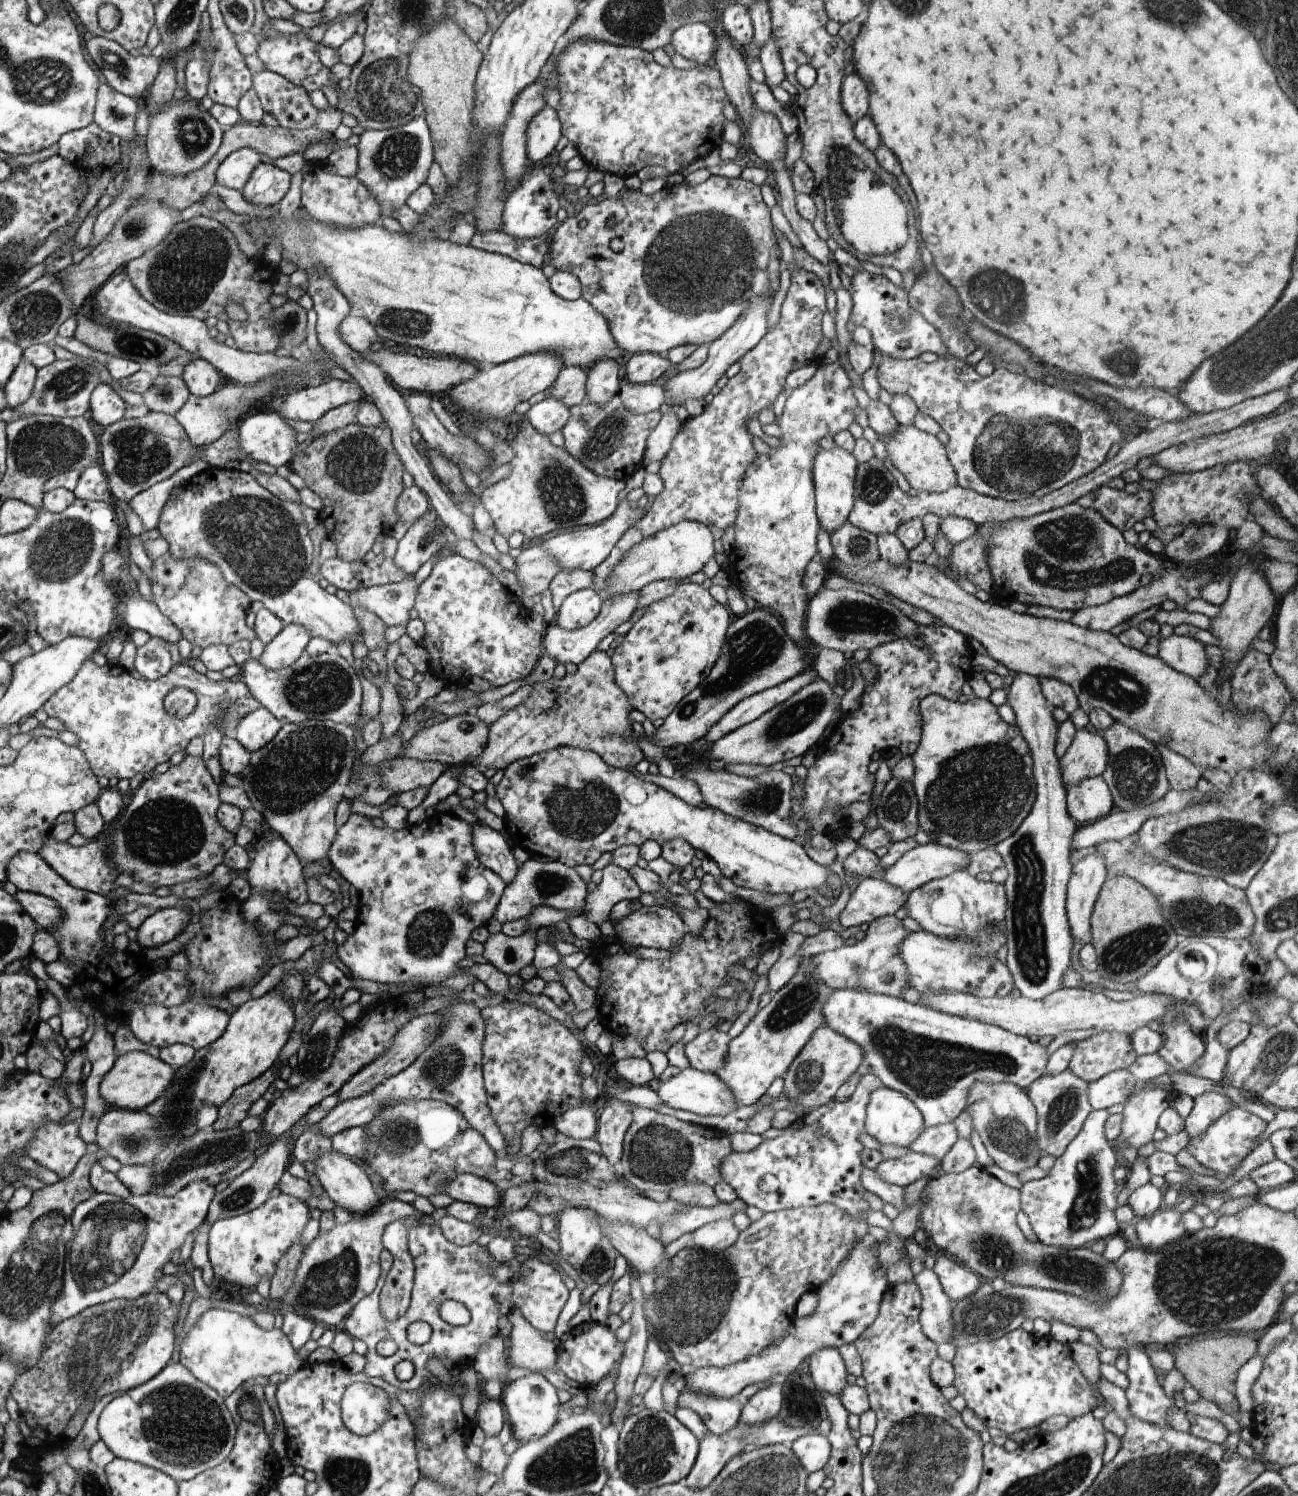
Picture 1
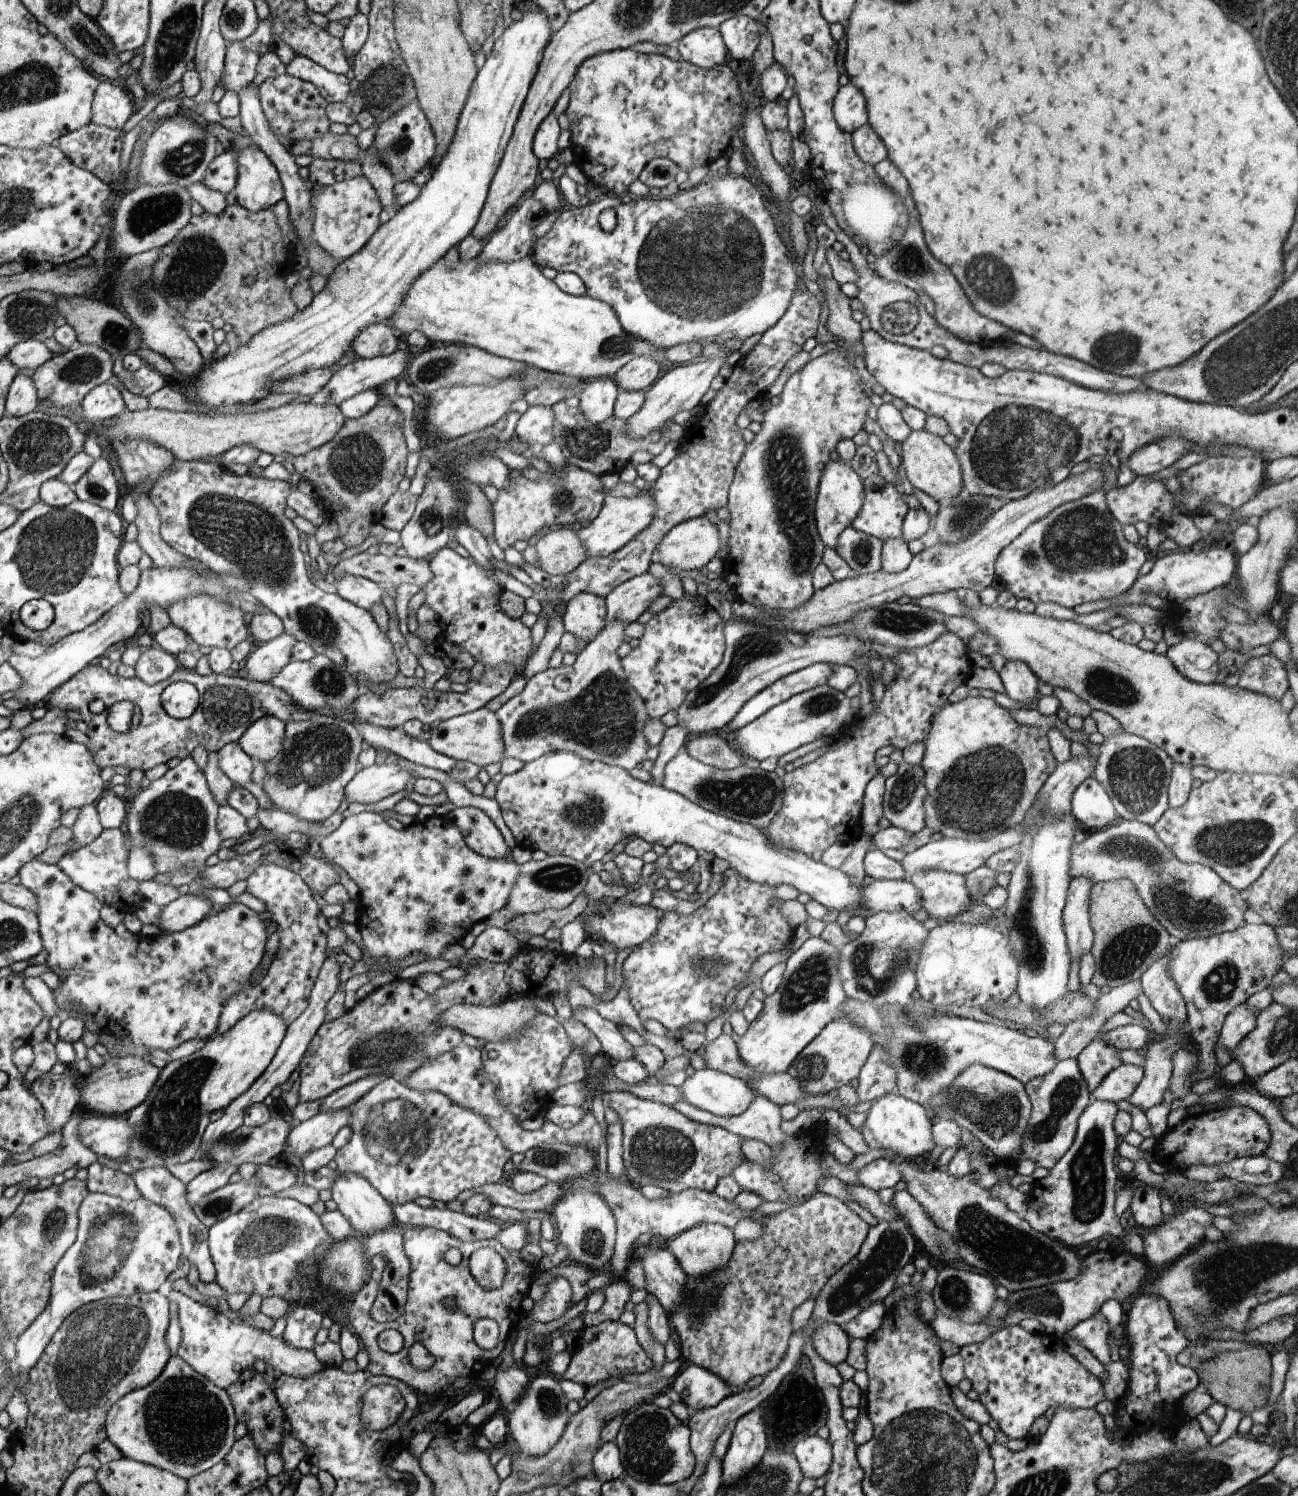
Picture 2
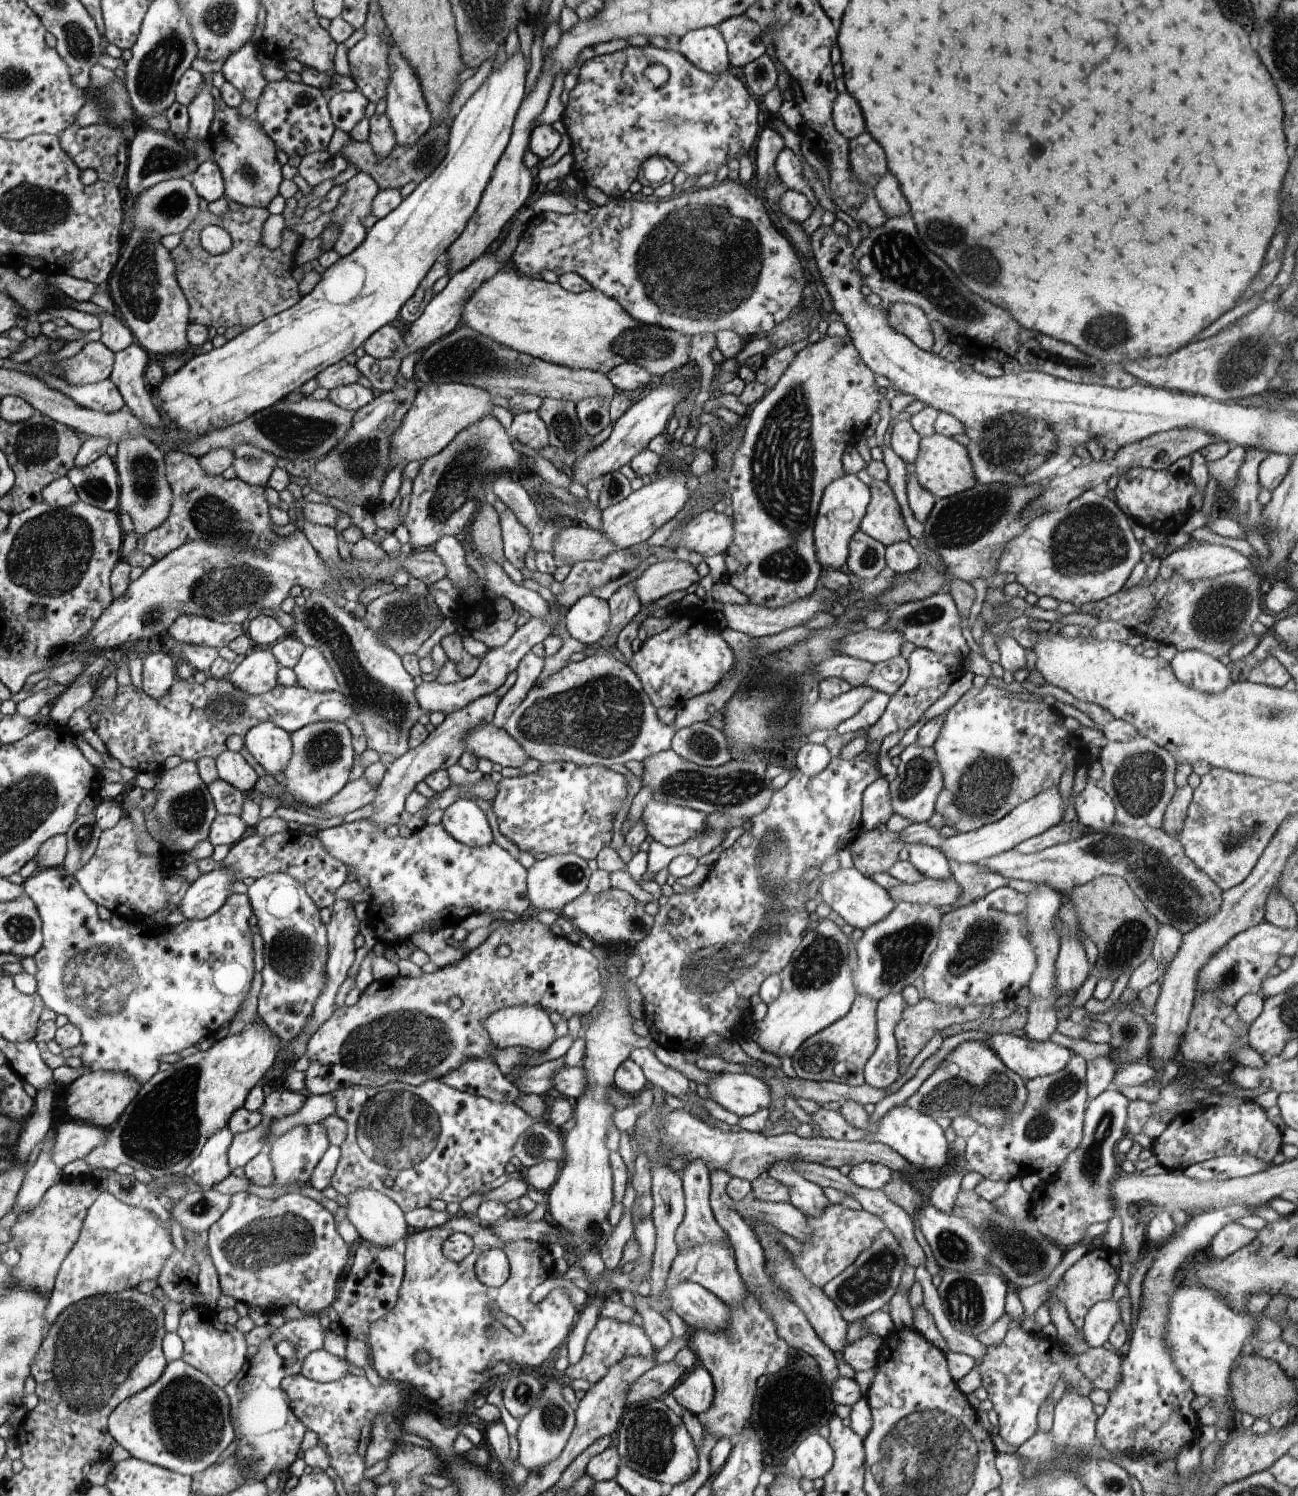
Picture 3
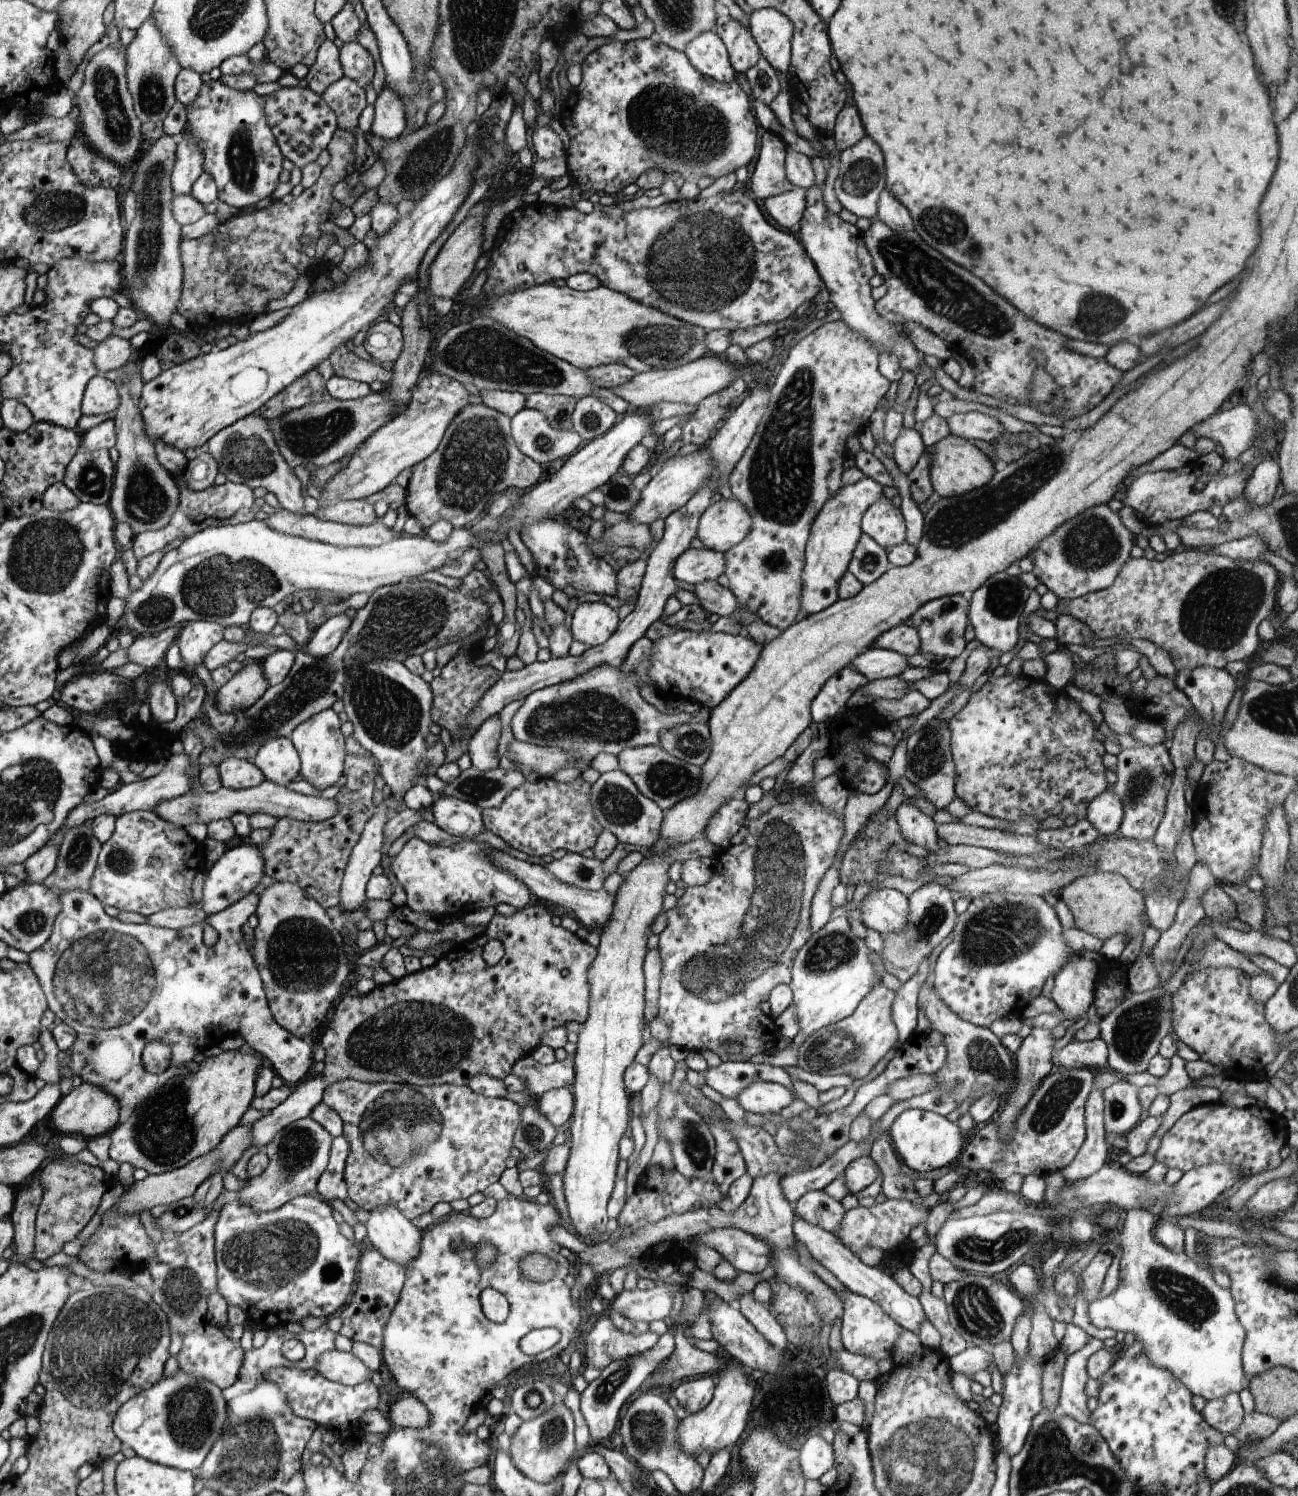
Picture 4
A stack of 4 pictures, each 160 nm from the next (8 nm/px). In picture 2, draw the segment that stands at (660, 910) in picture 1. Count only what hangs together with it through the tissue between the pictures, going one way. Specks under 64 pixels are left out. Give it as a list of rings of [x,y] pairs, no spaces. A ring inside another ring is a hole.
[[[612,901],[596,918],[592,916],[587,922],[591,938],[602,936],[604,942],[614,944],[618,951],[640,946],[650,940],[660,926],[664,913],[654,904],[634,906]]]

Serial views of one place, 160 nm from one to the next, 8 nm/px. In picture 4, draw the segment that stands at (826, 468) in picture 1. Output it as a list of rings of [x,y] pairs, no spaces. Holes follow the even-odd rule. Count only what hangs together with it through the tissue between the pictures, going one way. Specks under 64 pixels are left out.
[[[864,477],[850,486],[840,487],[837,494],[830,497],[817,514],[805,546],[805,563],[801,572],[803,585],[799,611],[806,617],[818,614],[839,599],[839,582],[848,571],[854,549],[863,533],[862,517],[871,504],[882,498],[883,485],[870,477]]]

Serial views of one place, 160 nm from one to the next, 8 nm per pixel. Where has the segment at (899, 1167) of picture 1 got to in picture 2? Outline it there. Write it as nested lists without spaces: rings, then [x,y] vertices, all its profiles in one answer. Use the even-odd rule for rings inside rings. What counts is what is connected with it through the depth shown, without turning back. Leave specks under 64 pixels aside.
[[[888,1159],[874,1160],[857,1172],[860,1184],[874,1191],[892,1188],[902,1180],[897,1164]]]

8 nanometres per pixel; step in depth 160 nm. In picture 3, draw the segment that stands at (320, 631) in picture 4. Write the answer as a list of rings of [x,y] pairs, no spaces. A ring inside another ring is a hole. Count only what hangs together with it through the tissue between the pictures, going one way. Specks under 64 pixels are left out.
[[[307,646],[299,662],[294,666],[296,687],[302,687],[312,692],[338,691],[340,684],[331,664],[320,650]]]

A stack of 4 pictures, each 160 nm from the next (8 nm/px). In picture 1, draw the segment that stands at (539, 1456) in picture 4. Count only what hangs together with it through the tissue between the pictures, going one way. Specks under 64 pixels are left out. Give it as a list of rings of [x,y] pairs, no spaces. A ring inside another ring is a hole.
[[[531,1373],[506,1383],[499,1401],[506,1407],[506,1414],[512,1426],[512,1438],[518,1439],[521,1444],[548,1434],[550,1428],[558,1421],[560,1403],[557,1389],[541,1374]]]

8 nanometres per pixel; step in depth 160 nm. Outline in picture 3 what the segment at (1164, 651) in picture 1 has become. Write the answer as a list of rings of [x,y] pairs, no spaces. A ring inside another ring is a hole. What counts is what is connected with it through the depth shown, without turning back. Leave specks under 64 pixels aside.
[[[1196,648],[1178,650],[1171,666],[1182,684],[1206,694],[1218,694],[1232,683],[1228,665],[1225,666],[1218,658]]]

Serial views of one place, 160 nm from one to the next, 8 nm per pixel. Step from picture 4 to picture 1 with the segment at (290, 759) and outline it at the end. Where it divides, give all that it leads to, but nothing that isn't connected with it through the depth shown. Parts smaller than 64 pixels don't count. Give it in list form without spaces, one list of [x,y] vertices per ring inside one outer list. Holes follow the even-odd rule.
[[[263,706],[254,710],[239,723],[234,731],[234,739],[242,743],[248,751],[254,753],[263,749],[275,739],[282,729],[282,724]]]

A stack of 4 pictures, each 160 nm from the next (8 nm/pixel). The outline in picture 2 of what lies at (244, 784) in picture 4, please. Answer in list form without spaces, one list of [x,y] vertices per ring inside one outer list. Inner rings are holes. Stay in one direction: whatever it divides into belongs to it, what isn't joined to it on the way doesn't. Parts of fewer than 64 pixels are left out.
[[[229,743],[217,752],[220,770],[232,780],[235,786],[243,787],[252,776],[254,764],[251,756],[243,752],[237,743]]]

